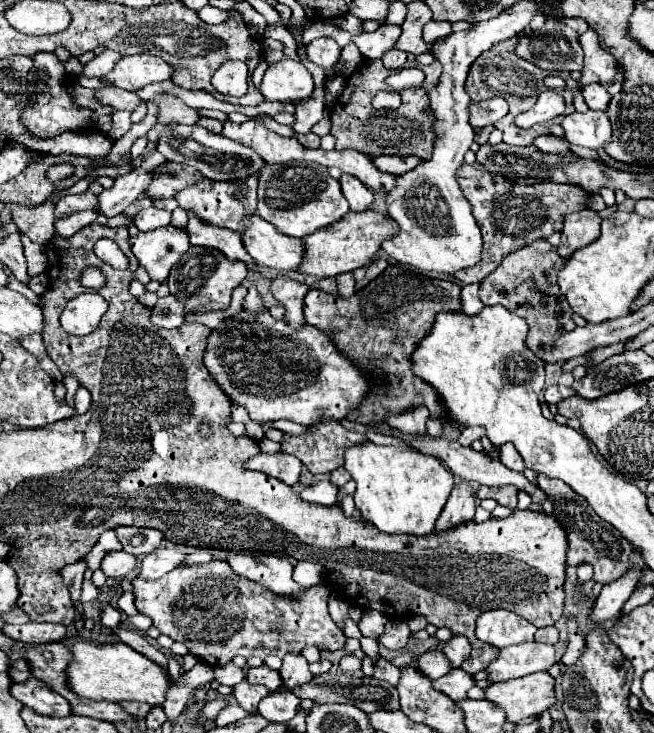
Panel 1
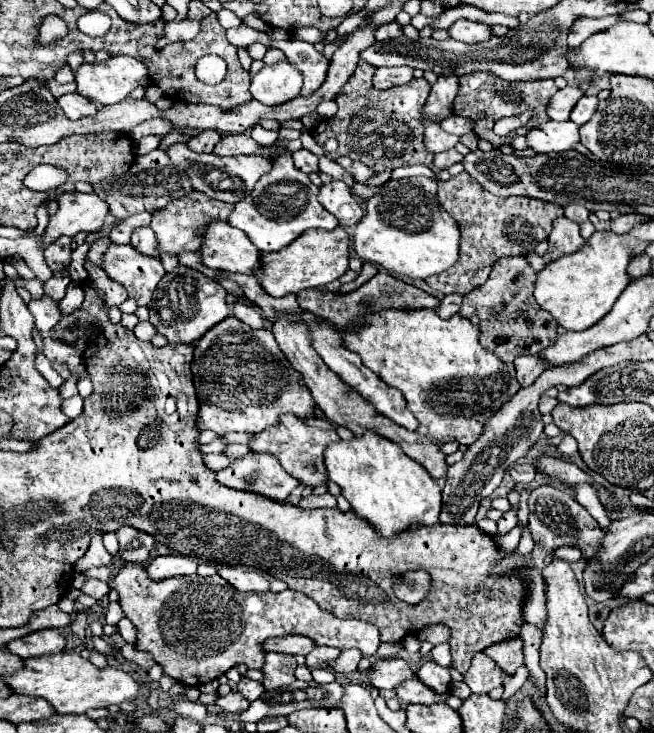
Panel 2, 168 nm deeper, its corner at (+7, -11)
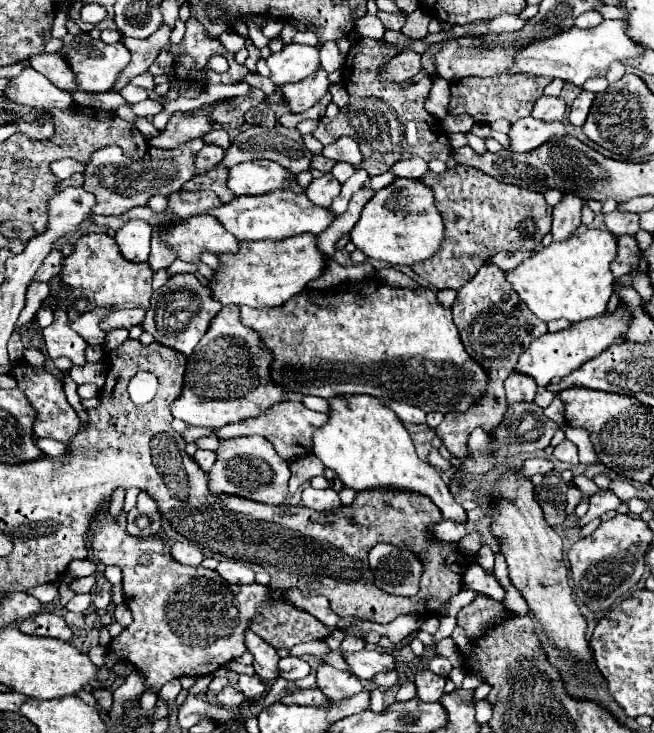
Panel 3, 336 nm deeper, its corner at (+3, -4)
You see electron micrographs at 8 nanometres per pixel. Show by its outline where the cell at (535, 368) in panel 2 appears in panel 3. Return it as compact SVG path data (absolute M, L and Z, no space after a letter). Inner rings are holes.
M512 372L510 378L506 378L504 386L506 386L508 404L532 402L534 394L536 394L536 388L538 388L538 386L534 386L534 380L530 380L526 376L518 376L516 372Z

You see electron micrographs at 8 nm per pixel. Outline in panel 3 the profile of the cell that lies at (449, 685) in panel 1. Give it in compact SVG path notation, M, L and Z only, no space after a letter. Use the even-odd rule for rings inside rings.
M394 670L382 672L382 674L374 676L374 678L370 678L370 686L374 684L378 688L392 688L396 682L398 682L398 672L394 672Z

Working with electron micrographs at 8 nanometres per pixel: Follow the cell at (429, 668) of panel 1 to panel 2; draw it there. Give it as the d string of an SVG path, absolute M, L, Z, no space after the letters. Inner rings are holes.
M382 659L378 663L372 665L372 675L370 675L370 685L376 689L396 689L402 683L410 681L410 679L418 679L418 675L410 669L410 665L400 659Z

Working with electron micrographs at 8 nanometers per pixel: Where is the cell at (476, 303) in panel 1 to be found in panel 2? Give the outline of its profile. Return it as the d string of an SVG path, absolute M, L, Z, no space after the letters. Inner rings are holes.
M446 295L446 297L440 301L438 315L440 315L442 319L450 319L450 317L454 317L454 315L460 311L460 305L462 305L462 295Z

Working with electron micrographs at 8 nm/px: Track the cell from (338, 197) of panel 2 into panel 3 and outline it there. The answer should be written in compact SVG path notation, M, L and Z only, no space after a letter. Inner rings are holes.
M324 174L318 180L312 180L312 184L306 188L306 196L310 198L310 202L318 204L318 206L330 206L334 196L338 196L340 192L340 184L332 174Z

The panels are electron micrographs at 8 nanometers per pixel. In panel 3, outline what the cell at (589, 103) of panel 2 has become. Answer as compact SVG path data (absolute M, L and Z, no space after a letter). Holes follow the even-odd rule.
M582 90L582 92L578 94L578 98L570 104L568 122L570 122L570 124L574 124L574 126L584 126L592 100L594 100L594 94L592 94L592 92L584 92L584 90Z

